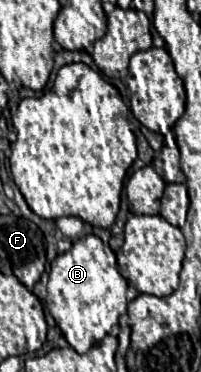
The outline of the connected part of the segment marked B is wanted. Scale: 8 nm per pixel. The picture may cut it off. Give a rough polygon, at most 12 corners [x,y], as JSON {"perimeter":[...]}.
{"perimeter":[[96,235],[52,261],[45,305],[76,353],[128,313]]}

